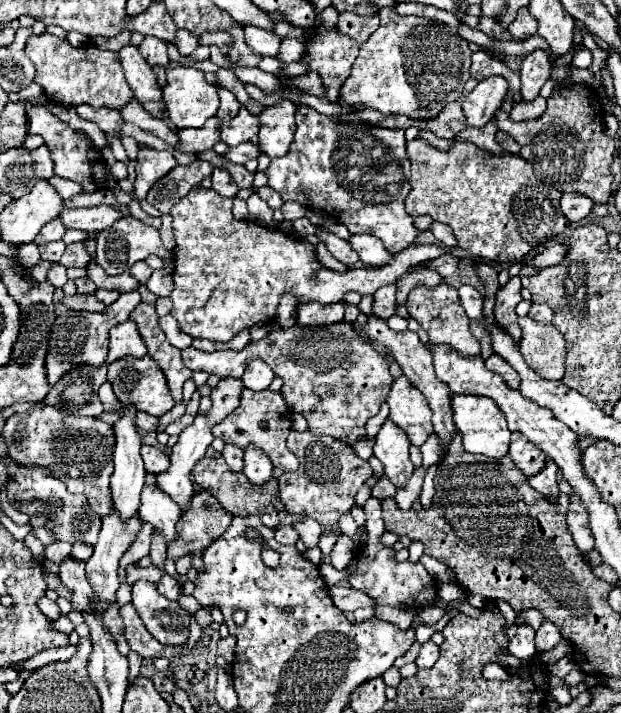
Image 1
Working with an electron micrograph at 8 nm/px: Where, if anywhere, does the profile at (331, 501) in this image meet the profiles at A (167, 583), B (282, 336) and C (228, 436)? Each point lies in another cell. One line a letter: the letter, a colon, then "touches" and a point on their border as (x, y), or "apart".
A: apart
B: touches (331, 436)
C: touches (292, 453)

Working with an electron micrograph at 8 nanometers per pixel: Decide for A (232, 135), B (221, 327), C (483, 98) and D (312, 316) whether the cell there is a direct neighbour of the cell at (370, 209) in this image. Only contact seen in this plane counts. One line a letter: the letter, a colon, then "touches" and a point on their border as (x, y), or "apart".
A: apart
B: touches (403, 249)
C: apart
D: apart

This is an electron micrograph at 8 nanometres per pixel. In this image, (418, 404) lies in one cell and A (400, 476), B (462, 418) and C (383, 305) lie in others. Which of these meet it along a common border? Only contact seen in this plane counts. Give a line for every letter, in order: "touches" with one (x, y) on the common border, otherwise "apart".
A: touches (400, 429)
B: apart
C: apart

